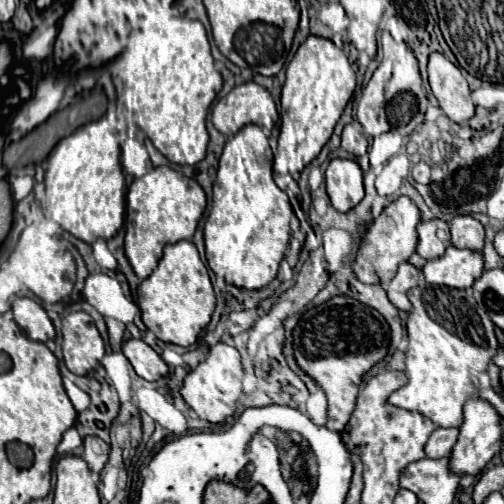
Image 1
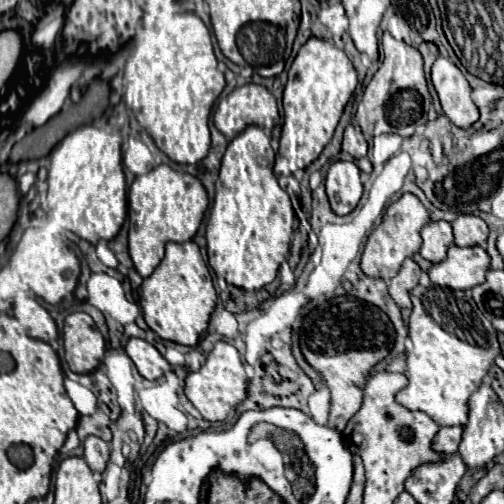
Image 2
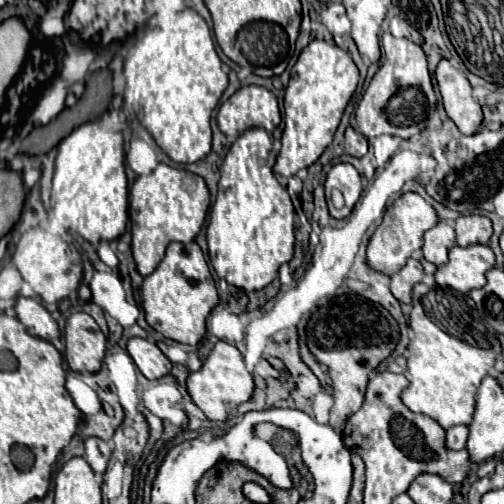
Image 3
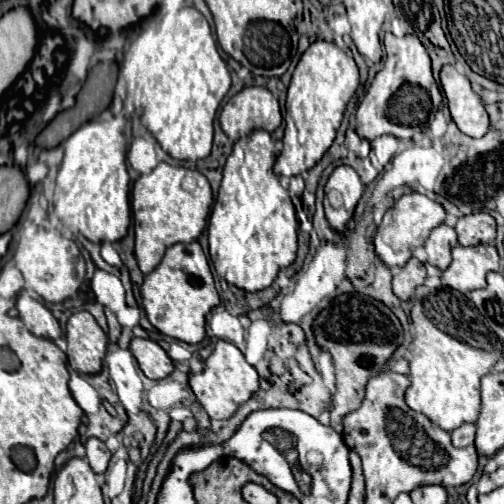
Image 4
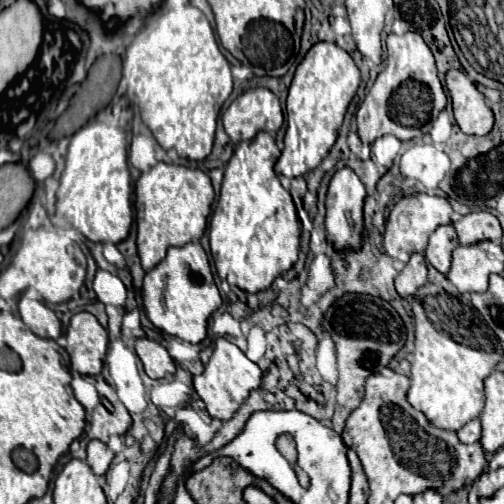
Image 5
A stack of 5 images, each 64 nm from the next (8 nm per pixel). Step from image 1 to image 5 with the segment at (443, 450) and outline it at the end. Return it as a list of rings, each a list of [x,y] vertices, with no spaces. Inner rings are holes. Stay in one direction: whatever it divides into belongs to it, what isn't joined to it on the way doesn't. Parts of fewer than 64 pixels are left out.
[[[476,418],[476,420],[470,420],[464,428],[458,430],[458,438],[460,438],[462,442],[466,442],[466,444],[472,444],[472,442],[480,440],[480,432],[482,432],[480,420]]]

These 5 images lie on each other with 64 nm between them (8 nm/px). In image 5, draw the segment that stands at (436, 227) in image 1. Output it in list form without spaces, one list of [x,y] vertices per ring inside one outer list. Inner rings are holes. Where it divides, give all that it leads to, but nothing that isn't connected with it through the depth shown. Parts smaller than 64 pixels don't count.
[[[440,226],[430,236],[426,258],[438,272],[448,274],[450,262],[452,262],[452,250],[456,246],[458,246],[458,236],[456,236],[454,226]]]

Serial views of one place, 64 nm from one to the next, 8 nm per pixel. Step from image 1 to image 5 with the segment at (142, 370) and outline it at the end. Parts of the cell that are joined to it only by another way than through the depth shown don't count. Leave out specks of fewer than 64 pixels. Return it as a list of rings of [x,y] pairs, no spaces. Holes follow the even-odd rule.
[[[140,338],[136,340],[134,350],[140,356],[144,370],[150,378],[164,378],[176,372],[176,362],[170,358],[168,350],[162,344],[148,338]]]

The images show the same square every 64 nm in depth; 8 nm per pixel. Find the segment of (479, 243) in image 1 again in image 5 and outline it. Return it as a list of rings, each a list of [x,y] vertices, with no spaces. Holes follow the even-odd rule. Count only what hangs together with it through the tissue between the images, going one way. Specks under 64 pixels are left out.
[[[472,212],[454,222],[460,244],[476,244],[480,240],[500,242],[502,226],[492,212]]]

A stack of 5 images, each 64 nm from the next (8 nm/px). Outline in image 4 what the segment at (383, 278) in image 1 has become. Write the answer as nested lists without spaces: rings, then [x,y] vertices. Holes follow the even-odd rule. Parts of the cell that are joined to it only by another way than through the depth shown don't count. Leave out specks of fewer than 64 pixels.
[[[412,192],[412,194],[404,194],[400,196],[400,200],[384,214],[382,224],[378,226],[378,234],[374,238],[374,246],[376,246],[376,254],[380,256],[380,260],[394,268],[394,266],[404,266],[412,252],[420,246],[424,246],[424,240],[428,238],[430,230],[440,226],[446,220],[446,210],[440,202],[430,200],[424,194]]]

